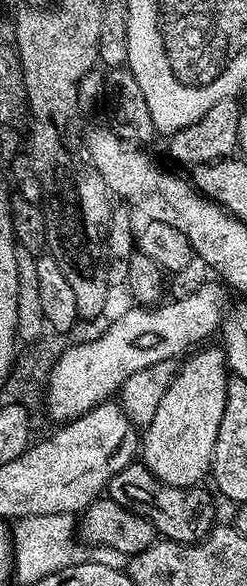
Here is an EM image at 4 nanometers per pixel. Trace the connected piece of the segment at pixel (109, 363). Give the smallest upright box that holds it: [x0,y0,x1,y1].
[43,280,227,424]

